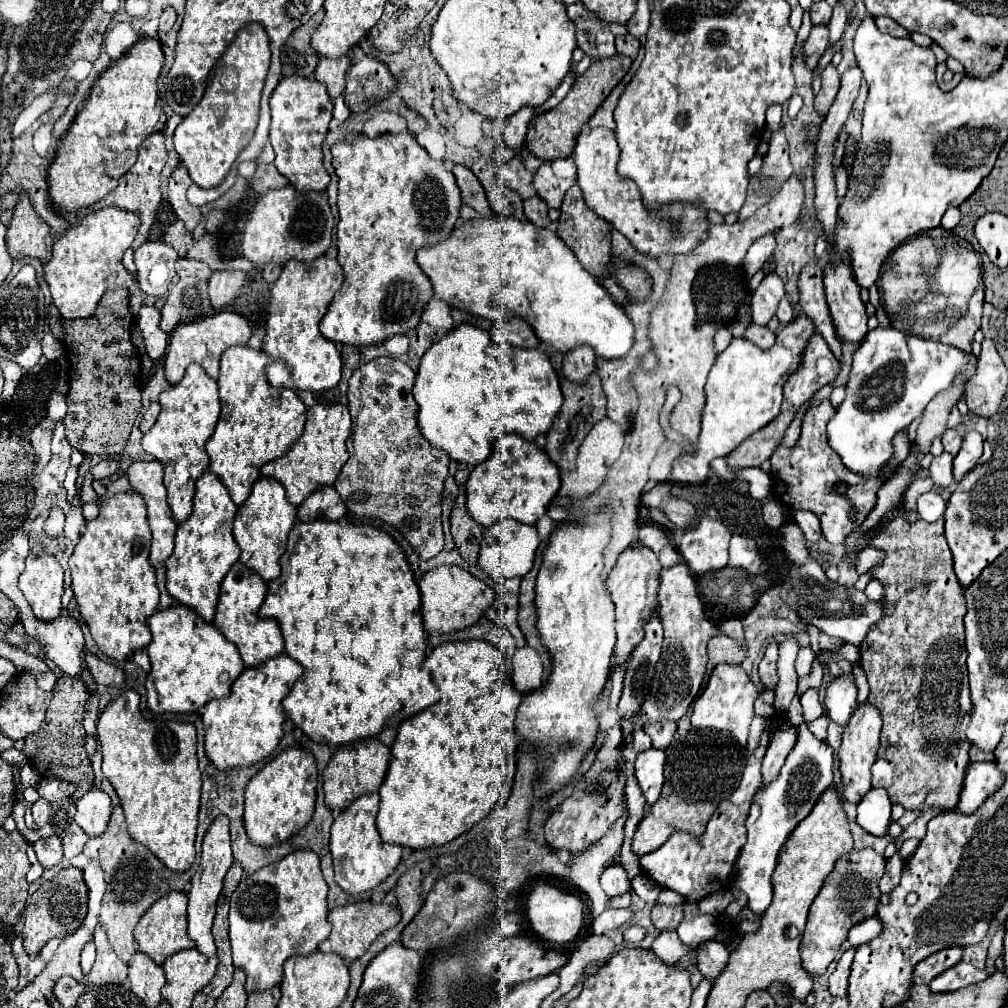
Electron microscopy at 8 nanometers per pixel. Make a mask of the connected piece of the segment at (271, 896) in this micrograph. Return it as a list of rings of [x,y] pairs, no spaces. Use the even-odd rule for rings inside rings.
[[[296,850],[238,884],[230,898],[230,942],[234,966],[246,972],[246,992],[278,986],[282,964],[290,956],[308,956],[330,936],[326,894],[328,886],[312,850]]]

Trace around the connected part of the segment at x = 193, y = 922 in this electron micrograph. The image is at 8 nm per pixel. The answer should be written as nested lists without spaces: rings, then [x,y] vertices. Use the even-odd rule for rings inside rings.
[[[218,816],[212,826],[208,828],[202,844],[202,860],[198,866],[198,872],[194,874],[190,882],[190,892],[188,892],[188,936],[196,942],[196,948],[204,956],[216,956],[216,946],[212,938],[212,920],[216,912],[216,902],[222,892],[222,880],[226,872],[232,866],[232,850],[230,850],[230,834],[228,834],[228,818]]]

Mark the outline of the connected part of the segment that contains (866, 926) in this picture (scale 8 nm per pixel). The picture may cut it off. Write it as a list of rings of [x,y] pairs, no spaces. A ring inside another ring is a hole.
[[[868,918],[862,924],[850,928],[848,940],[852,942],[852,946],[860,946],[860,944],[866,944],[866,942],[874,940],[880,932],[882,932],[882,922],[878,918]]]

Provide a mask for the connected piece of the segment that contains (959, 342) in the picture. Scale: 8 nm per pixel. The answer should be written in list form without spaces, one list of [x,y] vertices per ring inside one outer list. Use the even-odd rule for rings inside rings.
[[[968,306],[968,312],[960,320],[956,320],[946,334],[940,336],[940,342],[958,348],[964,354],[972,352],[972,340],[976,330],[980,328],[980,318],[982,318],[982,306]]]

